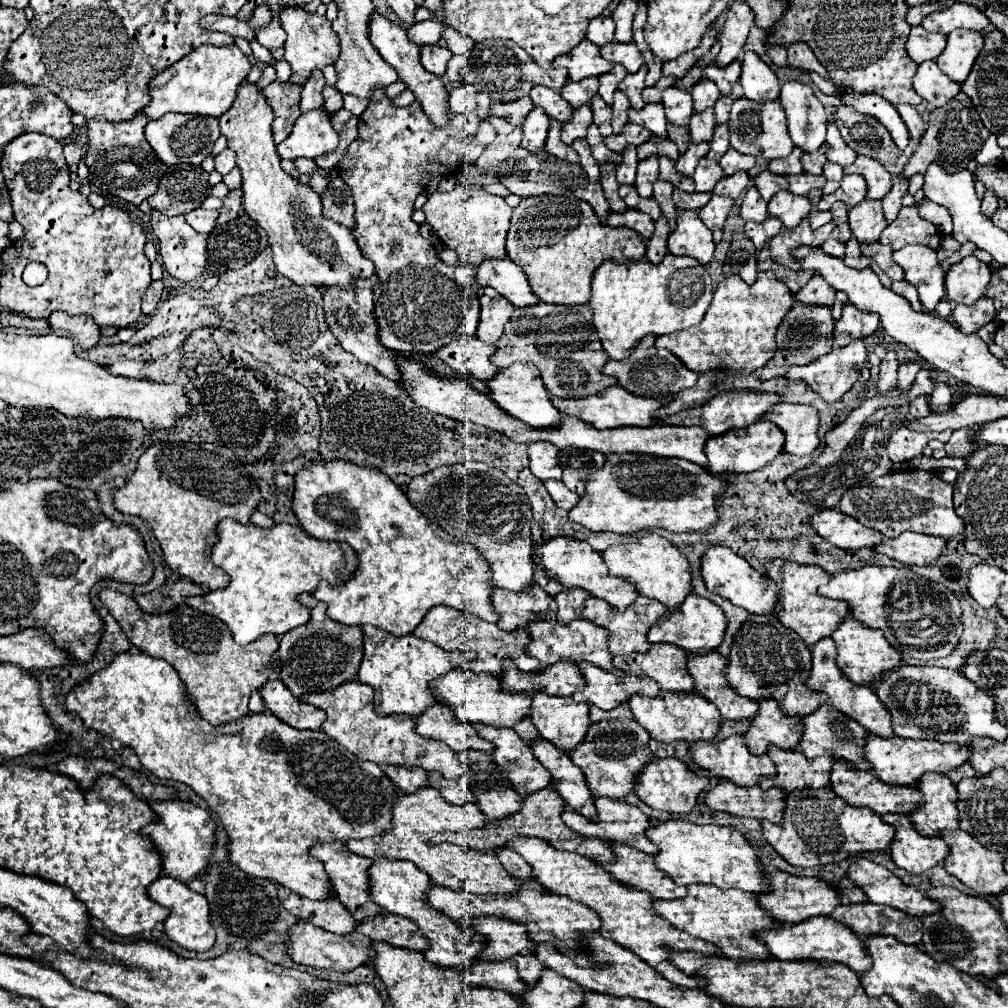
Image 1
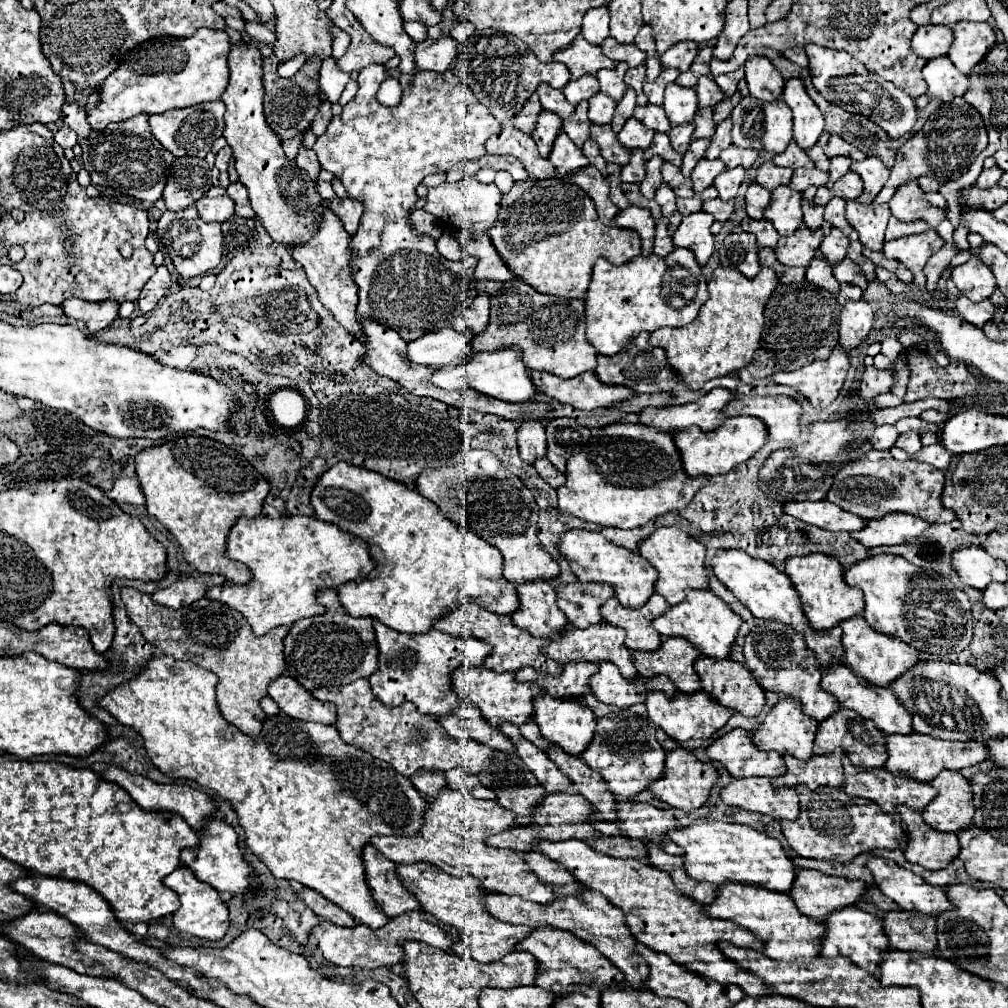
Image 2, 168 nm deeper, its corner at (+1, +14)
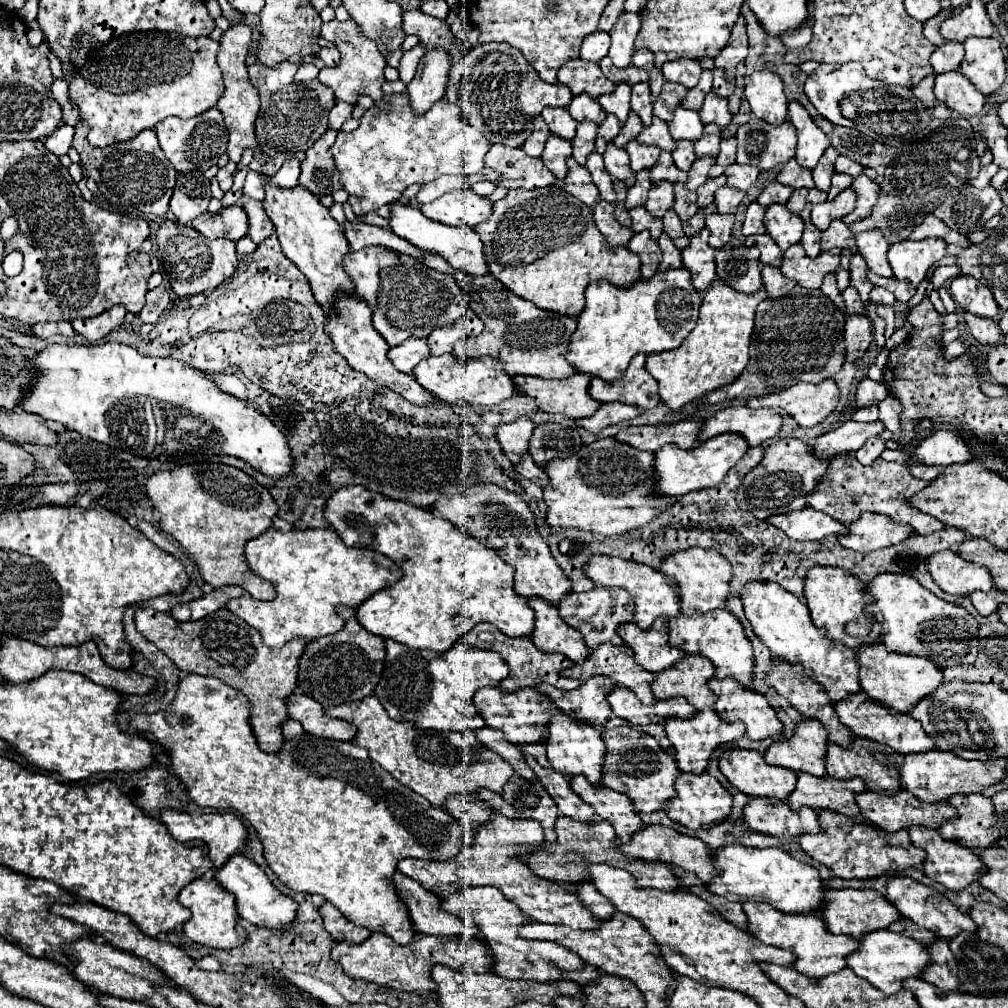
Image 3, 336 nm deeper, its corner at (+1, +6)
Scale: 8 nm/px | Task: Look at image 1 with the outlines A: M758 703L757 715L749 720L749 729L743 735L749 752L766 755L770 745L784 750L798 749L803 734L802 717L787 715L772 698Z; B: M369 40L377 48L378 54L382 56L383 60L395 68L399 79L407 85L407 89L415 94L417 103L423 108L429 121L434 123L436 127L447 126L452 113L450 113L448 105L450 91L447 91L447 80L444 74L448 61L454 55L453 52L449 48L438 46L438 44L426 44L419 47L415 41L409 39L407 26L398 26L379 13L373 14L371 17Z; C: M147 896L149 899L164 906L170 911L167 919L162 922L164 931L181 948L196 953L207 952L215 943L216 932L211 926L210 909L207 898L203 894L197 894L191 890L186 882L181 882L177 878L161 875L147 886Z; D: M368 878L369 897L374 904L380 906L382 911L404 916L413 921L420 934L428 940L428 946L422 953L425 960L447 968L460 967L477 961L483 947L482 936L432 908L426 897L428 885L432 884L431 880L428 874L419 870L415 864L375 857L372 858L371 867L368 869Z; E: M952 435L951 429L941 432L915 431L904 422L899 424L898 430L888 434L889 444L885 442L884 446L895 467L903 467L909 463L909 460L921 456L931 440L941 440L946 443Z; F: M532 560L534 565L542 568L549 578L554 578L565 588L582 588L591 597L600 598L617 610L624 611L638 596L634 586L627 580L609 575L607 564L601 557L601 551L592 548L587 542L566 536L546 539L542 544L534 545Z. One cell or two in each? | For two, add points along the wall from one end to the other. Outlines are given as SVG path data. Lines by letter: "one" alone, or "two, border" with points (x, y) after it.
A: one
B: two, border (420, 47), (420, 63), (433, 74), (443, 77)
C: one
D: one
E: one
F: one

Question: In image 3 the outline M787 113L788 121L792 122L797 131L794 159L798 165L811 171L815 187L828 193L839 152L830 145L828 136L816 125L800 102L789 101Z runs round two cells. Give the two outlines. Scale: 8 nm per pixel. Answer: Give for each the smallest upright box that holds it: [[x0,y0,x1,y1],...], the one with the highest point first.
[[787,100,830,171],[811,145,839,193]]

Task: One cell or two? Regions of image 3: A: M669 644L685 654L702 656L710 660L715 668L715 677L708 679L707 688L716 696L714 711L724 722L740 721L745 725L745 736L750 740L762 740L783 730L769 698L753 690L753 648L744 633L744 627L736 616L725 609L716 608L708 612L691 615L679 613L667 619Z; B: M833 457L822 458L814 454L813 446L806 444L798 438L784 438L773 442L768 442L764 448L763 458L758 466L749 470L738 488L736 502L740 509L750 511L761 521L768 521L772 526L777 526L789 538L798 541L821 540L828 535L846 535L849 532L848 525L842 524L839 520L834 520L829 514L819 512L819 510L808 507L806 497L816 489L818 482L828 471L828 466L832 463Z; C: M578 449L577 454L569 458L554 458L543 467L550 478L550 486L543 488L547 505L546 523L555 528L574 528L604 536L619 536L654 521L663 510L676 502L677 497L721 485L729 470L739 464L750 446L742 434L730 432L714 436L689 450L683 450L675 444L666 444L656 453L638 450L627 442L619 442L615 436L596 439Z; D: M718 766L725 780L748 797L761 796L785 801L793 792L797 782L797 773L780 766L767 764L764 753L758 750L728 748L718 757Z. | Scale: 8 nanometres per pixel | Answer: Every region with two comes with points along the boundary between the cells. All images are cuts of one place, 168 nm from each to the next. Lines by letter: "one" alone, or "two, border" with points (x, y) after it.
A: two, border (715, 677), (730, 677), (736, 679), (744, 686), (752, 688)
B: two, border (807, 507), (786, 513), (774, 514), (767, 520)
C: two, border (655, 453), (656, 491), (660, 494), (676, 497)
D: one

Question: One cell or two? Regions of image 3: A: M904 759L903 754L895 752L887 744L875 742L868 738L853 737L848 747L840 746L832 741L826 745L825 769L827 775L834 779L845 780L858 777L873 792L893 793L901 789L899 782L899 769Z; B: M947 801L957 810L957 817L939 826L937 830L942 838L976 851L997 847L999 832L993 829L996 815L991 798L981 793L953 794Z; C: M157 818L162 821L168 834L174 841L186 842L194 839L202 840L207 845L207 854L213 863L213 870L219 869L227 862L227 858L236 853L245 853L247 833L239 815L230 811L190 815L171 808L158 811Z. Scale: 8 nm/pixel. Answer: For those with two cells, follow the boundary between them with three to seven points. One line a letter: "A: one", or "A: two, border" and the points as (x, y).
A: one
B: one
C: one

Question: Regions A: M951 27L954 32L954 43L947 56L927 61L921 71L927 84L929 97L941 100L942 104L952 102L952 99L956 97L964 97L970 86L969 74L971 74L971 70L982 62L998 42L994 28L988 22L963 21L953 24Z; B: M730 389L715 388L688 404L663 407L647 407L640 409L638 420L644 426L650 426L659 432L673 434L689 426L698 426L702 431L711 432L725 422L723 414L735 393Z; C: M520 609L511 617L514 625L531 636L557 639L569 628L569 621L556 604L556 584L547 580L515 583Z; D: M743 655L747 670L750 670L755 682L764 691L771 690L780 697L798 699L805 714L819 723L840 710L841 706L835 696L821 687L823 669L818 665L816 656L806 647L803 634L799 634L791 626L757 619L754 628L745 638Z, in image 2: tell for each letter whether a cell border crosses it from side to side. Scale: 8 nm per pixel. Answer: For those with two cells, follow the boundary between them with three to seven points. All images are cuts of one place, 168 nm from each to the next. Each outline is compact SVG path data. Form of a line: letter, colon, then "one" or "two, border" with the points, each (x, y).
A: two, border (947, 54), (947, 57), (963, 73), (968, 75)
B: one
C: one
D: one

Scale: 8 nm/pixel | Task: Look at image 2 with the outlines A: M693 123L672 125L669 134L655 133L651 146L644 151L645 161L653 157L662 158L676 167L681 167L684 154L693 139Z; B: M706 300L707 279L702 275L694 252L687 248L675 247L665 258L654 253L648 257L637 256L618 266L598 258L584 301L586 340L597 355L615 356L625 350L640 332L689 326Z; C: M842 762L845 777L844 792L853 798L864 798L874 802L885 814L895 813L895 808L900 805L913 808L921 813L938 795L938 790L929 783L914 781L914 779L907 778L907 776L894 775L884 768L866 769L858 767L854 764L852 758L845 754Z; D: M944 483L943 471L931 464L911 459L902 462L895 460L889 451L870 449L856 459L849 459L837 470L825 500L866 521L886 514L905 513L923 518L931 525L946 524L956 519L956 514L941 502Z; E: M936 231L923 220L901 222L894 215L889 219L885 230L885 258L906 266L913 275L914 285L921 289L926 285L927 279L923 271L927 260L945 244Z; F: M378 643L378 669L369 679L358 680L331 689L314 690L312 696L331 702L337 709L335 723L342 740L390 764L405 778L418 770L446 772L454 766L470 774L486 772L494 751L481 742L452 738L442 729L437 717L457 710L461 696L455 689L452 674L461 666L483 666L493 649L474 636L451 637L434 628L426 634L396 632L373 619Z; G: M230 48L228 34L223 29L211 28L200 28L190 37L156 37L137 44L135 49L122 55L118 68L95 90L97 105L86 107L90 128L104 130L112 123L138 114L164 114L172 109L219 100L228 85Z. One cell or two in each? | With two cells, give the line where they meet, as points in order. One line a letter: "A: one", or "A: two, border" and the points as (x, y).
A: two, border (668, 134), (671, 146), (682, 157)
B: one
C: one
D: one
E: two, border (929, 227), (917, 233), (885, 241)
F: two, border (369, 679), (373, 694), (387, 705), (395, 706), (409, 701), (422, 713), (436, 717)
G: one

